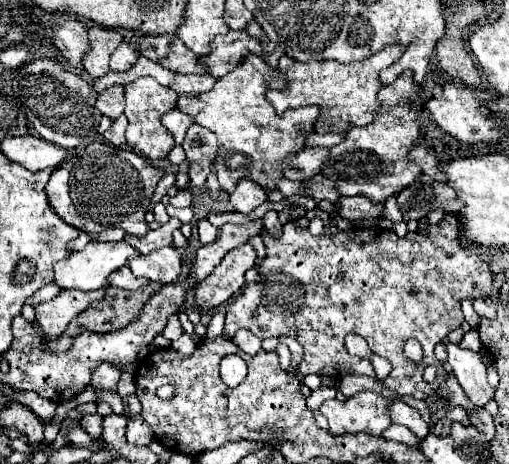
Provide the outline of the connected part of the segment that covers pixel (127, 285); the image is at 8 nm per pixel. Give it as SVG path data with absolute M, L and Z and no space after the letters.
M121 268L121 272L113 272L113 276L109 276L109 284L123 288L123 290L139 290L139 288L145 288L149 280L133 276L129 268Z

